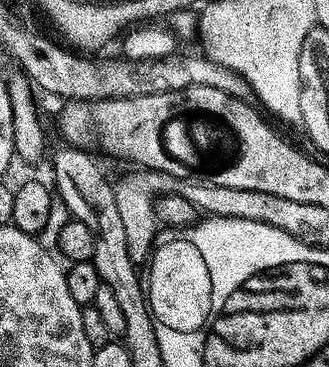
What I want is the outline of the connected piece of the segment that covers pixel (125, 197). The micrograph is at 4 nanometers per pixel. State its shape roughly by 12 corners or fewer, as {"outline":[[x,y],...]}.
{"outline":[[155,171],[115,186],[130,259],[149,264],[153,204],[176,194],[209,218],[284,221],[288,205]]}

